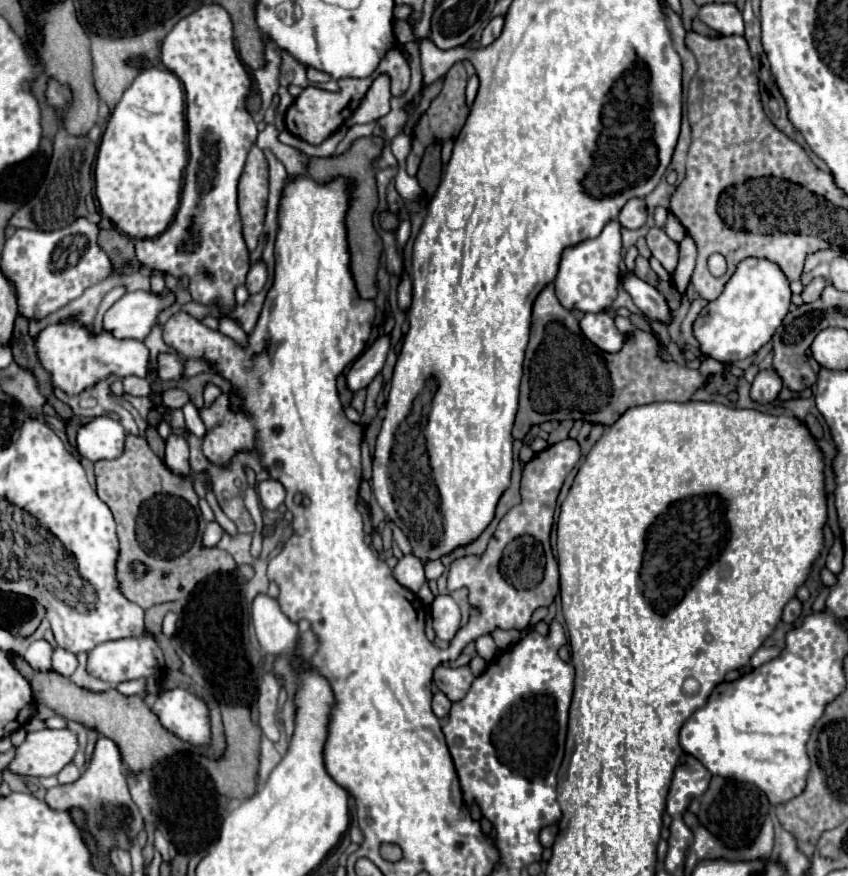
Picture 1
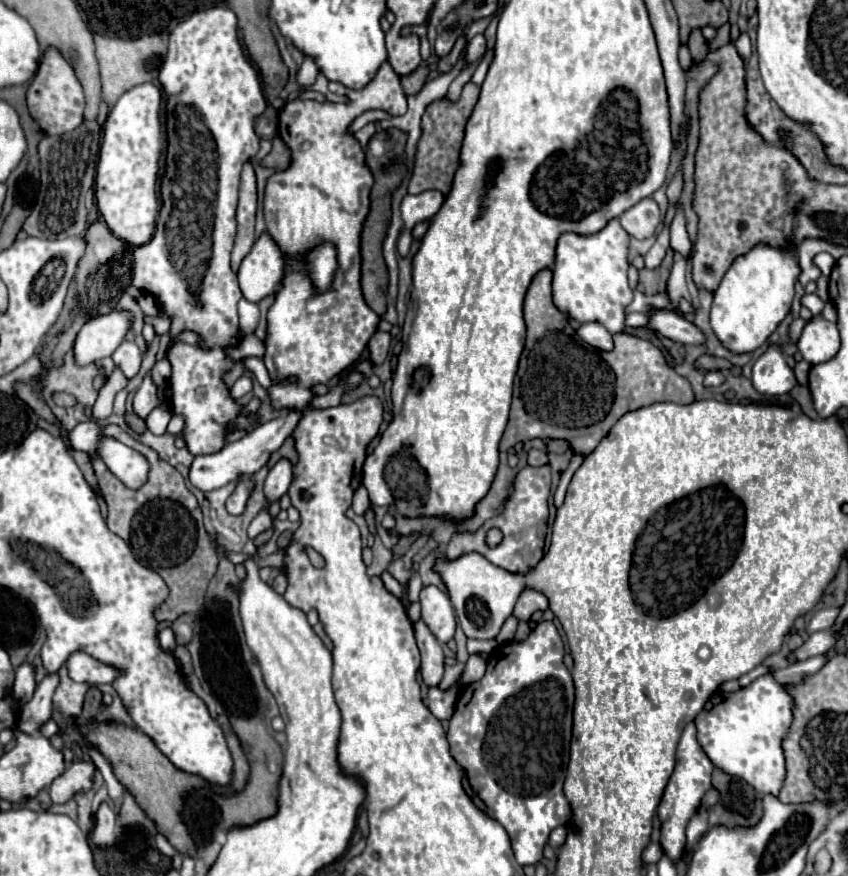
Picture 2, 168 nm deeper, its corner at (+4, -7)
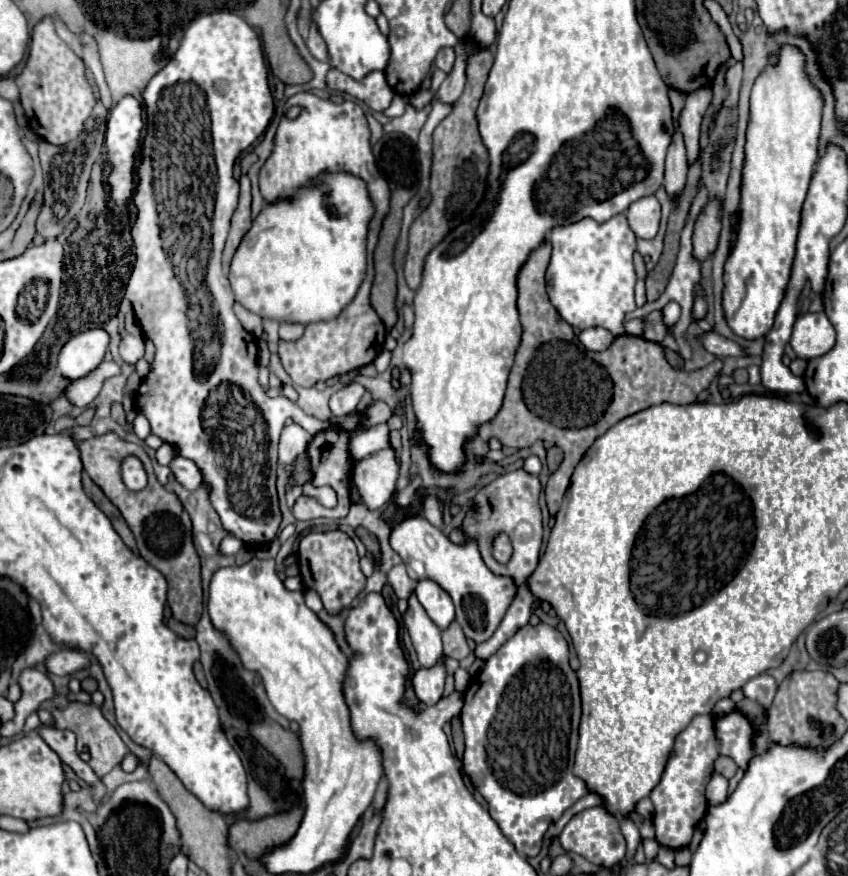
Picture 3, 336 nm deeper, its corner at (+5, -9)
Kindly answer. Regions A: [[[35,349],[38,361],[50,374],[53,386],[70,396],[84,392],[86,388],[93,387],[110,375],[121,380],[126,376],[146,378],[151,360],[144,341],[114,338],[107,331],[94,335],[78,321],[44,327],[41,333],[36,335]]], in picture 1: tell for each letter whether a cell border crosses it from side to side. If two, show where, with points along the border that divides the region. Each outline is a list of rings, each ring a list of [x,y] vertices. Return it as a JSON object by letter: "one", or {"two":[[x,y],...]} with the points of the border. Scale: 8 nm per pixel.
{"A":"one"}

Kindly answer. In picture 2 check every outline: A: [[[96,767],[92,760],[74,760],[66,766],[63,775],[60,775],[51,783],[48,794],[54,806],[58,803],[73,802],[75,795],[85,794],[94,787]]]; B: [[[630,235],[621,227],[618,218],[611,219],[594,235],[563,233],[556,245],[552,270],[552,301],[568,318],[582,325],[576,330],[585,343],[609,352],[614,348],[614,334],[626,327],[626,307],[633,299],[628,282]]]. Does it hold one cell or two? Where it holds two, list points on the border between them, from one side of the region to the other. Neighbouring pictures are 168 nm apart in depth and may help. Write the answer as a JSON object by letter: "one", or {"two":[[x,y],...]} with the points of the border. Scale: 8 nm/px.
{"A":"one","B":{"two":[[581,323],[588,321],[600,322],[612,335]]}}

